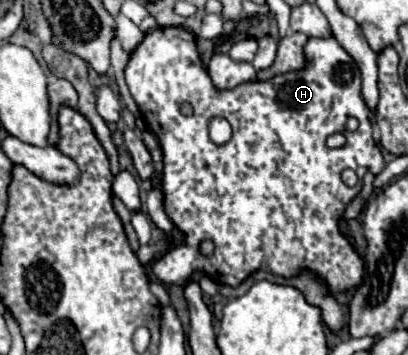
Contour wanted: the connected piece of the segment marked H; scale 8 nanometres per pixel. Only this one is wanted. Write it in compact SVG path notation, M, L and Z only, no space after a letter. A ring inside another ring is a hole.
M166 26L166 28L154 28L150 32L144 34L142 42L138 44L138 48L134 48L134 52L130 52L128 56L128 64L124 68L124 74L126 74L126 84L130 88L130 94L134 96L138 108L140 108L140 114L142 114L142 120L146 122L146 128L158 138L160 142L160 148L162 148L162 160L164 160L164 170L162 170L162 182L160 182L160 188L164 192L164 212L166 216L174 222L174 226L184 234L184 242L180 246L174 246L170 250L166 250L166 254L162 254L152 270L154 274L164 282L164 284L178 284L178 286L186 286L188 278L200 270L204 272L206 276L210 276L216 284L224 284L224 286L232 286L236 288L240 282L244 282L252 272L256 270L264 270L264 272L270 272L270 274L276 274L276 276L282 276L282 278L290 278L294 276L294 272L302 272L302 268L306 268L308 272L314 272L314 276L318 276L318 280L326 280L326 288L330 288L330 294L338 294L338 292L346 292L346 290L352 290L356 288L358 284L362 284L362 276L364 276L364 260L362 256L354 250L352 242L340 232L340 218L344 214L344 208L348 206L348 202L352 202L360 190L362 190L362 176L366 172L372 172L372 174L380 174L382 168L386 166L384 164L384 158L382 158L382 150L378 148L376 140L374 140L374 132L372 132L372 124L368 120L368 106L364 104L362 100L362 94L360 94L360 70L358 66L354 64L354 60L350 58L350 54L336 42L336 38L308 38L306 46L304 46L304 56L306 56L306 64L302 70L296 70L296 72L290 72L290 74L282 74L282 76L274 76L272 80L254 80L254 82L246 82L246 84L238 84L236 88L232 90L220 90L212 84L210 76L208 76L208 70L206 66L202 64L202 58L200 58L200 52L198 52L198 46L196 46L196 36L186 30L184 26ZM182 102L190 102L192 108L194 108L194 114L192 116L184 116L180 112L180 106ZM216 116L222 116L230 122L232 126L232 138L218 146L210 140L208 136L208 124L212 118ZM348 118L358 118L360 120L360 128L356 132L348 132L346 130L346 120ZM334 132L344 132L346 134L346 144L340 146L340 148L328 148L326 146L326 138ZM346 168L352 168L356 174L358 174L358 184L354 188L348 188L340 174L342 170ZM202 240L212 240L216 244L214 248L214 254L212 256L202 256L200 250L198 250L198 244Z

